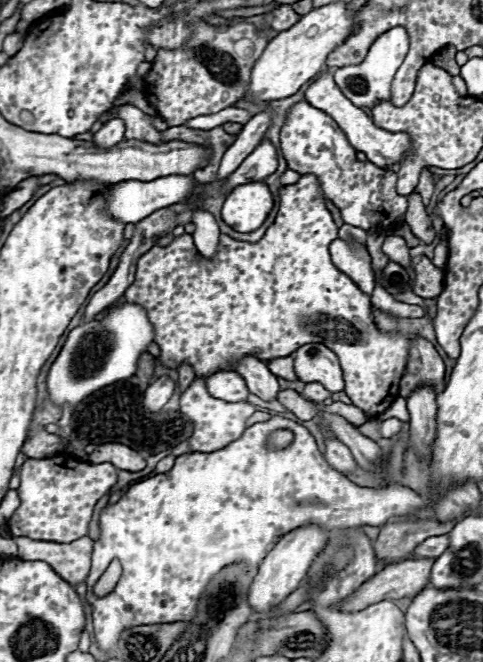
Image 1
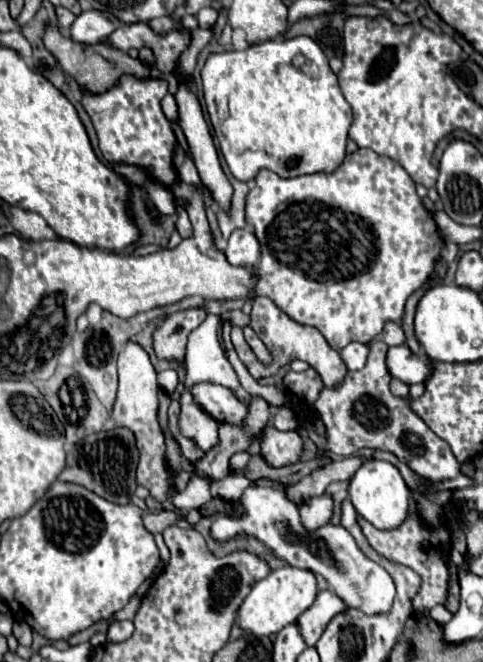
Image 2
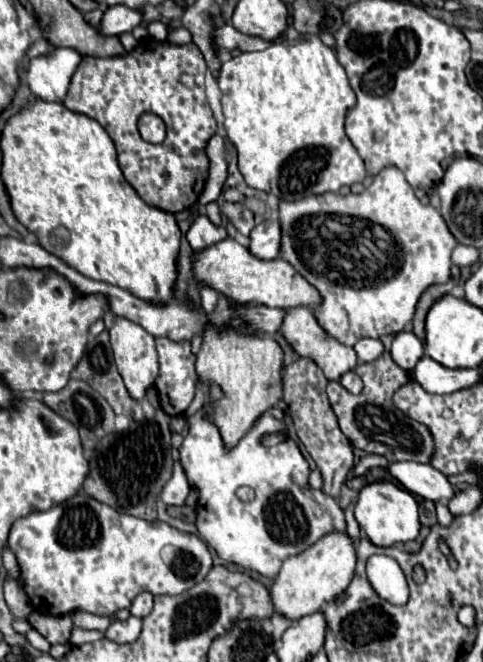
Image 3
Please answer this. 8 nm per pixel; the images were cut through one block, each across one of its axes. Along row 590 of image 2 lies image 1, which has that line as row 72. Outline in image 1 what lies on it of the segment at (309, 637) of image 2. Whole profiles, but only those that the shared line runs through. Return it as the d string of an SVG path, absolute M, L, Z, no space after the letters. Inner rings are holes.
M320 72L320 74L318 74L318 78L316 78L316 80L308 86L308 90L306 90L306 100L308 100L314 108L318 108L318 110L326 112L328 116L332 116L332 118L336 120L336 124L342 128L342 132L348 136L348 142L350 142L358 152L364 152L366 158L368 158L372 164L376 164L378 168L390 168L392 164L400 162L400 160L404 158L404 154L410 150L410 140L408 140L408 136L406 136L404 132L388 132L388 130L384 130L384 128L378 128L378 126L372 122L372 118L370 118L362 108L354 106L354 104L338 90L332 72Z

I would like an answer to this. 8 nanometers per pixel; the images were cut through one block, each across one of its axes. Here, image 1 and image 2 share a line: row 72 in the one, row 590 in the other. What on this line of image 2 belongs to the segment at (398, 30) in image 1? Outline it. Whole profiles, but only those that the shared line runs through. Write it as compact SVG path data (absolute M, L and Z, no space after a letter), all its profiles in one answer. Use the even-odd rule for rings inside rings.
M246 488L240 502L244 504L244 514L240 518L228 514L214 516L212 536L216 540L228 540L238 532L250 534L262 540L270 550L274 550L278 558L286 560L290 566L312 570L314 574L324 576L328 586L344 600L348 608L356 608L368 616L390 612L396 594L390 574L360 552L346 528L326 524L316 532L304 530L300 524L298 506L290 502L282 490L276 488Z

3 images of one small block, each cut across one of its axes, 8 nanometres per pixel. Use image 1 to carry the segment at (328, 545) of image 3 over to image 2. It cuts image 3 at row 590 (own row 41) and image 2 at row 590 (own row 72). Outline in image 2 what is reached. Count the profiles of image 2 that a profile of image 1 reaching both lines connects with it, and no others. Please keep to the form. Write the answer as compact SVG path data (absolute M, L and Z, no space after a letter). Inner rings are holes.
M284 566L284 568L272 570L264 580L254 584L252 592L238 606L236 624L248 636L278 634L284 626L296 622L298 616L306 608L310 608L316 594L318 594L318 586L316 586L316 578L310 570L302 570L302 568L294 568L294 566Z

